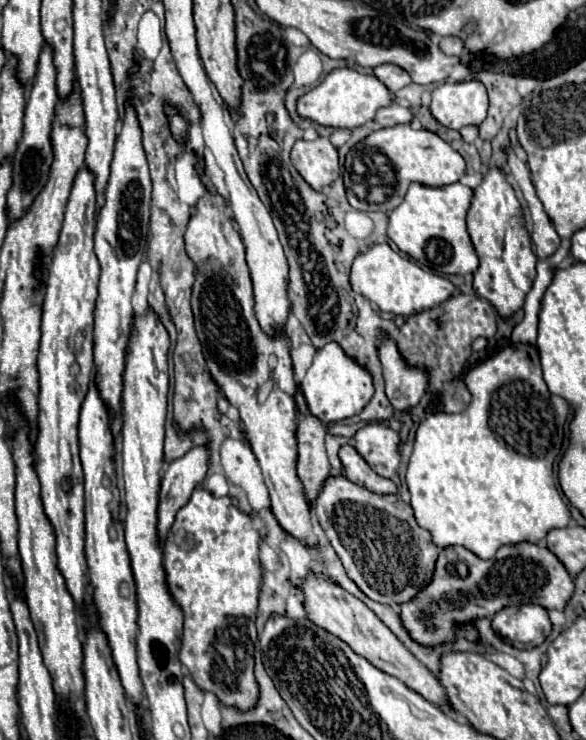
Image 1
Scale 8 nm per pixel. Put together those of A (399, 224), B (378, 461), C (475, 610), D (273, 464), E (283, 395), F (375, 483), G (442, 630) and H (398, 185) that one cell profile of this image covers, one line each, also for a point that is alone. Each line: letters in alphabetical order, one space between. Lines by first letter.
A
B
C G
D E
F
H

